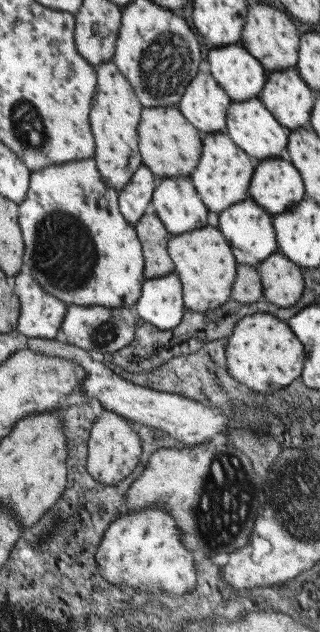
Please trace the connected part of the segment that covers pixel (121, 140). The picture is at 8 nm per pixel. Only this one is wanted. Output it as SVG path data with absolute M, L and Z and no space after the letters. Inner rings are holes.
M103 63L97 69L97 91L91 104L91 129L95 141L93 159L101 176L117 191L129 183L142 164L137 125L141 121L143 108L134 87L131 87L123 73L119 73L115 63Z

